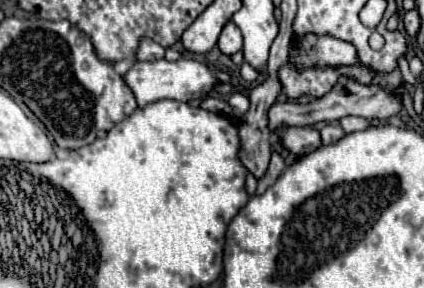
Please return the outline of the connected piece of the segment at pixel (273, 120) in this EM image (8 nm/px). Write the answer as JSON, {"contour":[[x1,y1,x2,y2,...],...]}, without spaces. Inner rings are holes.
{"contour":[[342,76,334,84,334,88,328,94,324,94,322,98,312,100,308,104,300,104,300,102,274,104,268,112,268,118,270,118,270,130,276,130,278,126,310,126,320,120,334,122,334,120,340,120,342,116,362,116,366,120,386,122,392,116,396,116,400,110,402,110,400,94,396,94,380,84,360,84,358,80,354,80,350,76]]}

